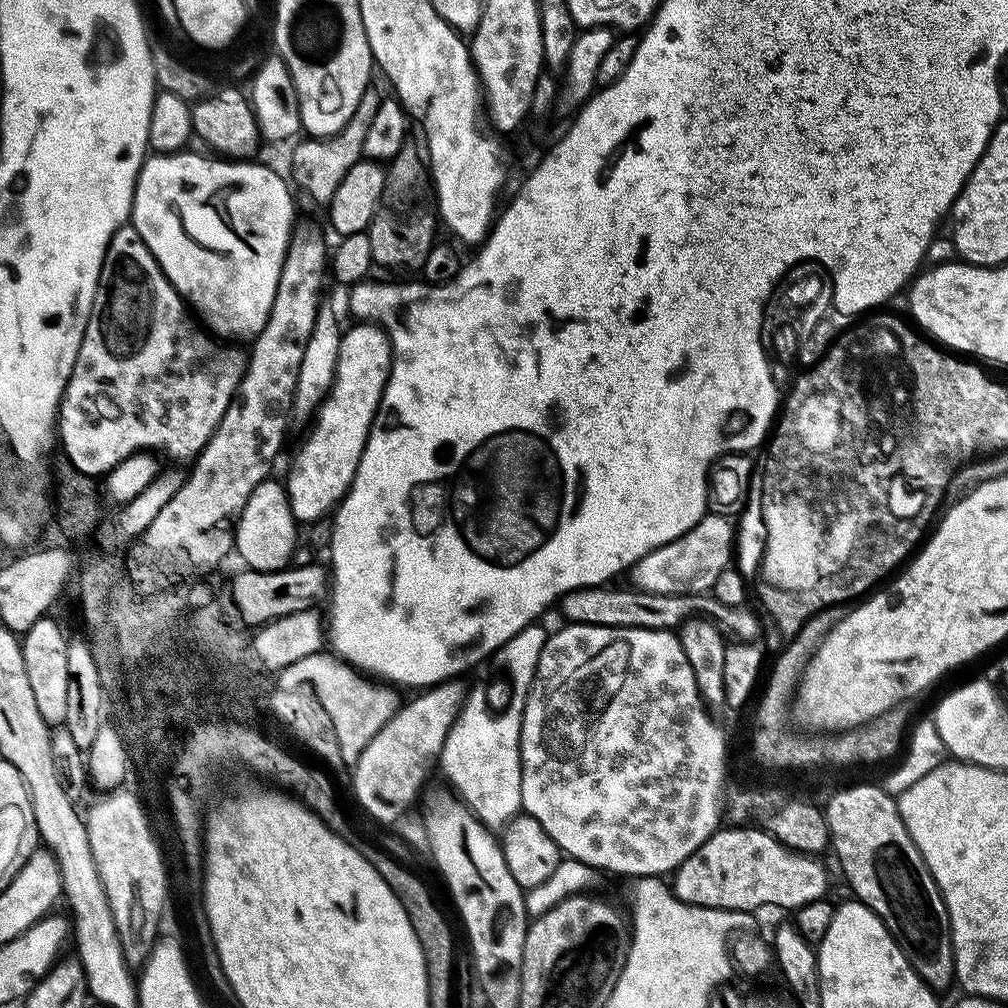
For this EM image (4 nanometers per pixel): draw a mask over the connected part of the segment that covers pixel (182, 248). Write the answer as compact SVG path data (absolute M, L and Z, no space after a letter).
M181 150L167 154L152 154L145 159L140 168L140 176L136 179L136 193L132 199L131 227L136 229L141 242L148 248L158 266L171 282L177 292L189 305L196 307L198 315L202 316L220 336L233 336L236 340L251 342L256 339L270 318L270 306L274 302L274 294L280 277L280 267L288 249L288 238L292 235L294 219L292 220L292 192L288 189L289 181L279 176L272 168L264 164L252 164L248 158L215 158L199 156L196 152Z

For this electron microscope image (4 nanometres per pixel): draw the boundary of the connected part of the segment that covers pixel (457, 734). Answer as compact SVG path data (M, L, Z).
M478 686L473 692L471 689L465 695L464 707L452 723L439 754L438 768L444 771L457 793L452 792L488 829L503 829L521 811L520 739L516 737L516 720L512 720L509 708L499 714L489 709L483 687Z

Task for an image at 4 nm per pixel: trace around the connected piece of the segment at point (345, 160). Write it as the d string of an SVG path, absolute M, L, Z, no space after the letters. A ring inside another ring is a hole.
M369 86L364 91L350 122L342 126L333 136L327 138L304 138L301 144L293 143L292 176L297 180L302 191L312 200L317 200L320 206L326 206L334 198L334 190L346 178L346 174L364 156L366 130L370 130L370 122L374 122L374 114L382 99L382 93L376 86ZM296 144L296 145L295 145Z

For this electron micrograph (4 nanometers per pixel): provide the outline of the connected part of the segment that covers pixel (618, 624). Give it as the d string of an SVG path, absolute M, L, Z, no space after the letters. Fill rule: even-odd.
M597 586L594 588L575 588L574 591L561 596L558 609L570 624L589 624L590 626L606 626L607 628L649 628L650 630L676 630L689 617L707 618L720 630L736 642L759 641L760 624L752 612L747 612L747 607L731 608L708 594L698 596L667 596L666 594L650 594L639 591L631 586L625 588L612 588L613 586Z

